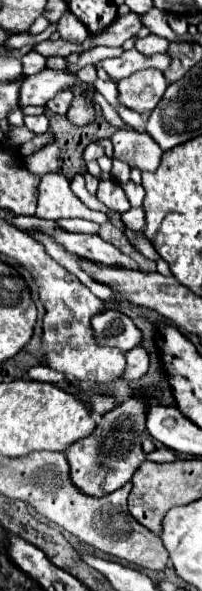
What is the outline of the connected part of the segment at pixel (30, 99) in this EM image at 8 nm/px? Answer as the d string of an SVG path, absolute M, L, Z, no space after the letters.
M45 67L37 75L29 75L25 79L19 101L21 105L45 105L49 99L55 97L55 93L73 89L75 85L79 85L77 73Z

